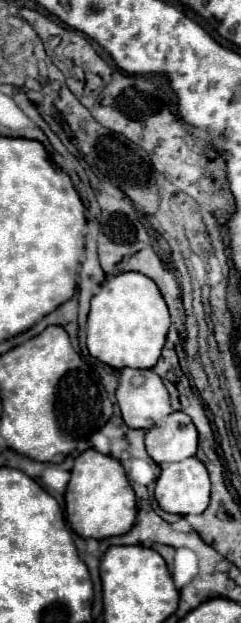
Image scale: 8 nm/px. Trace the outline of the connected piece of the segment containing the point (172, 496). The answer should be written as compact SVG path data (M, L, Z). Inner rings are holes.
M190 457L180 463L164 463L162 473L156 481L156 501L168 513L176 513L176 515L202 513L210 502L210 478L202 461Z

